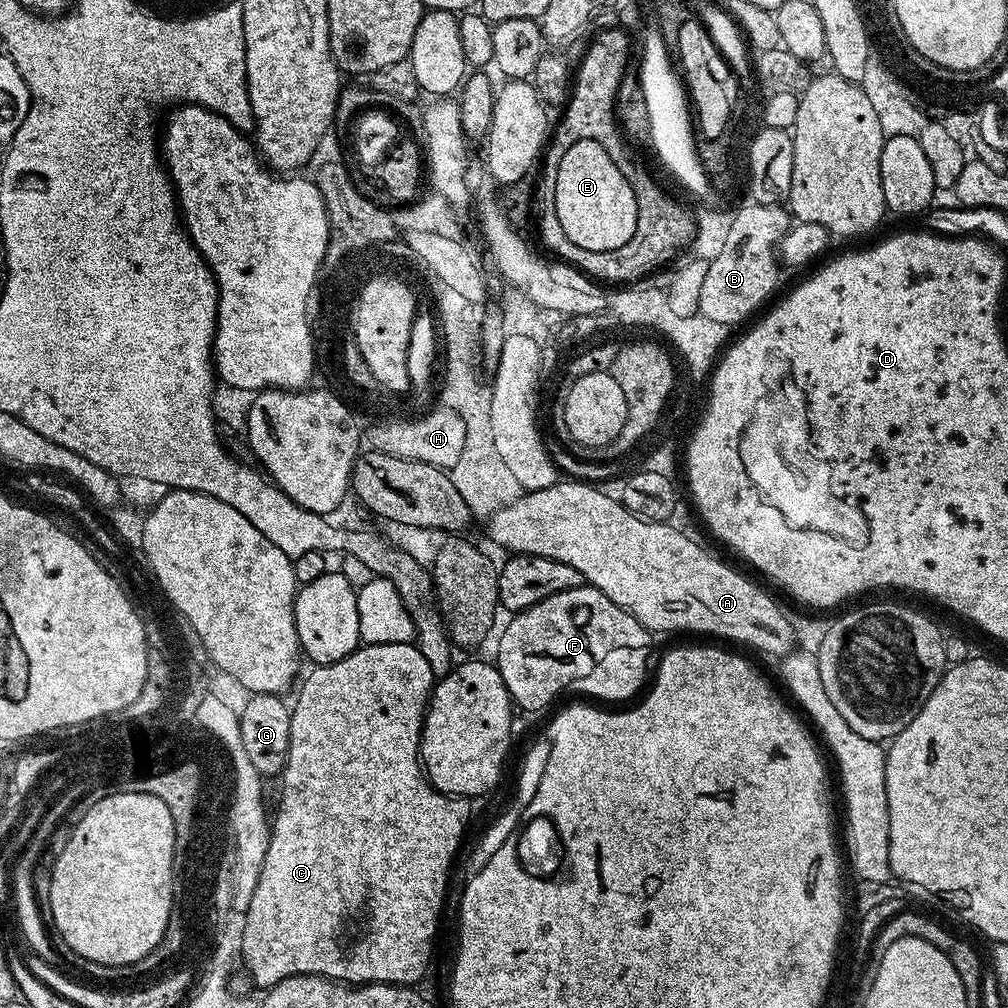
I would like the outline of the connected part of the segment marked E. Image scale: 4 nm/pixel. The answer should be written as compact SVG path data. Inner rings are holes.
M593 140L574 142L562 154L556 179L556 209L566 238L588 251L617 249L635 232L634 192L610 155Z

